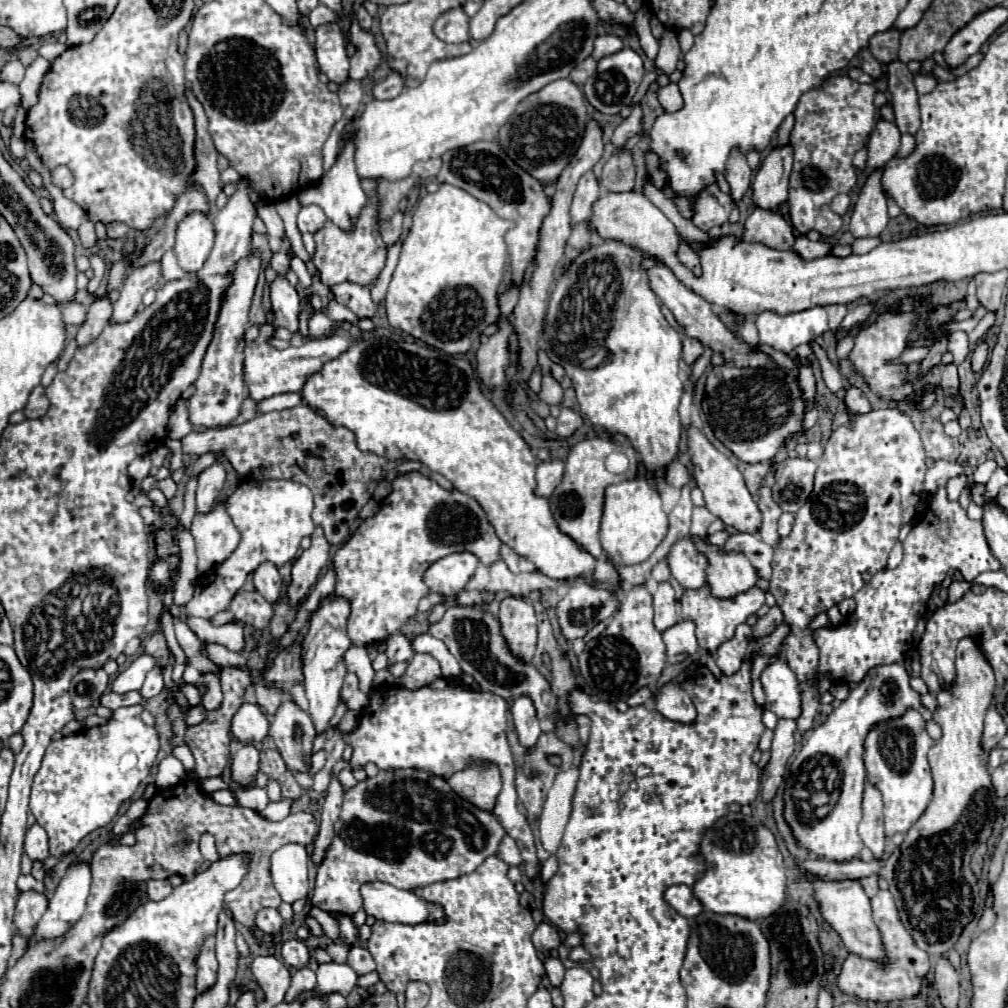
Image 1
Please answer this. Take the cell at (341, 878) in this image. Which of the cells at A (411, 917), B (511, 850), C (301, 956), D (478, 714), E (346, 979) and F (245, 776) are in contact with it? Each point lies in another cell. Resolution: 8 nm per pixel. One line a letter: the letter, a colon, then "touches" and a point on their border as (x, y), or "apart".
A: touches (380, 881)
B: touches (499, 844)
C: apart
D: touches (415, 769)
E: apart
F: apart

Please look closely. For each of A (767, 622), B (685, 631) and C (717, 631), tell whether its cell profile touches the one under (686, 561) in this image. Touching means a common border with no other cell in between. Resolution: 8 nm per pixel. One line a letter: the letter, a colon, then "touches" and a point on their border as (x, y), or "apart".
A: apart
B: apart
C: touches (696, 589)

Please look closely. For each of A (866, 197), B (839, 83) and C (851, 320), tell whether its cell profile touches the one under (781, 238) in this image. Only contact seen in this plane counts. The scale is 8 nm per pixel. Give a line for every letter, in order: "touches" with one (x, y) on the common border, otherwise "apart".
A: apart
B: touches (792, 228)
C: apart

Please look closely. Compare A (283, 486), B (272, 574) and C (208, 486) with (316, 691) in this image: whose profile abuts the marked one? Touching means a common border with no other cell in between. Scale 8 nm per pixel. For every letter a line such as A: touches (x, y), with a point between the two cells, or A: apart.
A: apart
B: apart
C: apart

